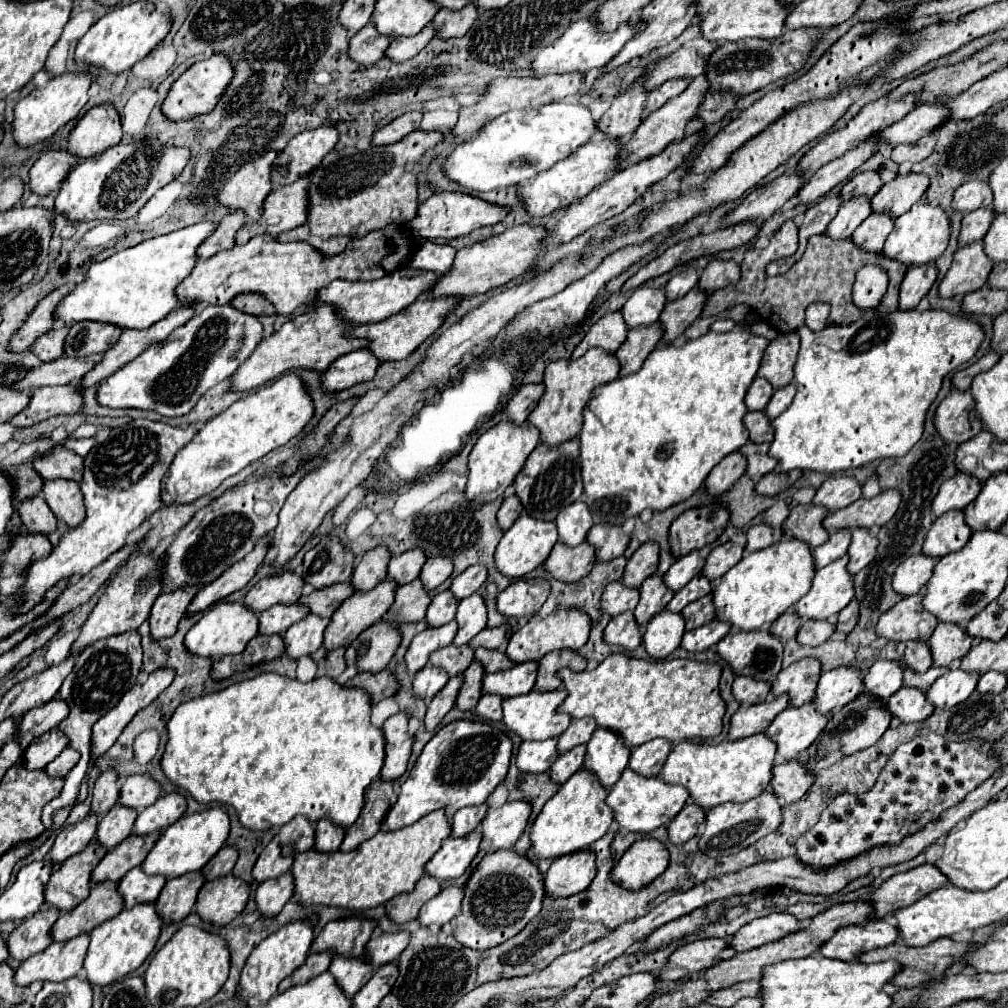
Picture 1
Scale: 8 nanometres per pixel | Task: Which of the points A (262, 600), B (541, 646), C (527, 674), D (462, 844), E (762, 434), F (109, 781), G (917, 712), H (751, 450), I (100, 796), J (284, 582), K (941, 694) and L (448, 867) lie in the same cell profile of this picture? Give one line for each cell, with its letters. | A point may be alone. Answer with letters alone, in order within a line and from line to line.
A J
B
C
D L
E
F I
G
H
K

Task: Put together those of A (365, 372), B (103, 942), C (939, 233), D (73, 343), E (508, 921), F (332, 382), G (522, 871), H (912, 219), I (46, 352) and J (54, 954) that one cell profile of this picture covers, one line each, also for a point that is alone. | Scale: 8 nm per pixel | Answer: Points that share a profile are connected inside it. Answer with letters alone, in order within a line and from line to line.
A F
B
C H
D
E G
I
J

